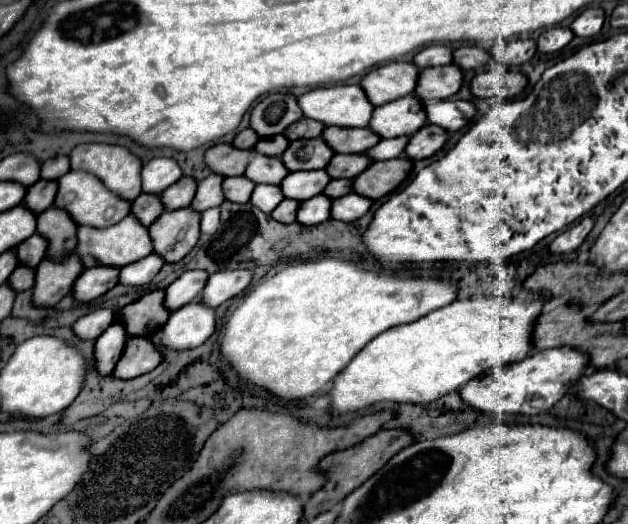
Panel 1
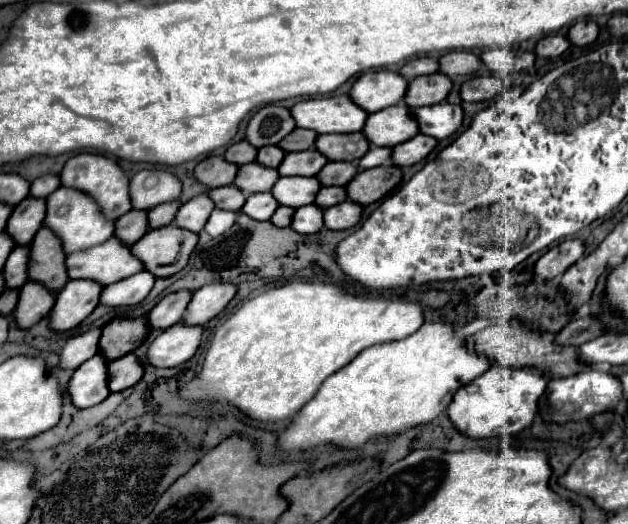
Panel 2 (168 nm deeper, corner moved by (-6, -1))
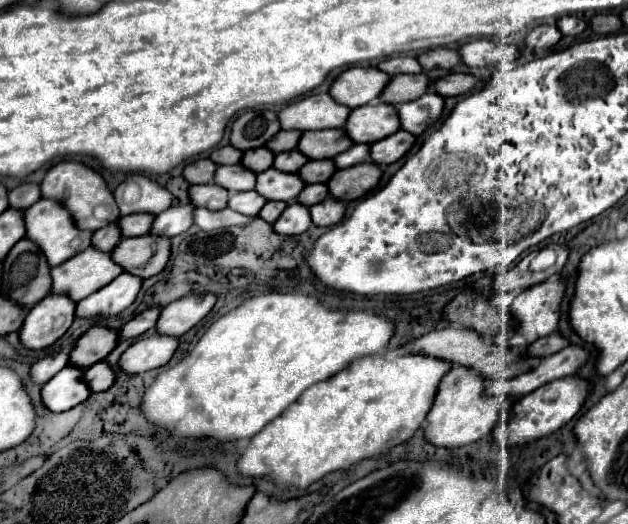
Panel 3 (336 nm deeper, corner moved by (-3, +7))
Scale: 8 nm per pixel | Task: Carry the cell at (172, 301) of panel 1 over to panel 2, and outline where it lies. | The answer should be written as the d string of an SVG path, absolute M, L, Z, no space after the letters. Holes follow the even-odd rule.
M181 290L181 292L173 292L167 294L147 316L147 326L151 330L167 330L173 324L181 322L187 302L191 300L191 292Z

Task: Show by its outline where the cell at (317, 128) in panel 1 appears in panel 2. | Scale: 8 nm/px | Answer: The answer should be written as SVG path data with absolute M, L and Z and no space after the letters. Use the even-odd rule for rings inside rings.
M295 128L281 144L279 148L283 148L283 152L295 152L295 150L307 150L307 148L313 148L315 146L315 138L317 134L311 130L299 130Z

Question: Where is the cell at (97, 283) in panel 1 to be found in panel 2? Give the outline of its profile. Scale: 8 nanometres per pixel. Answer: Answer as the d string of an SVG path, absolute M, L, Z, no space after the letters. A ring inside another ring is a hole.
M69 280L55 296L55 304L49 312L49 328L53 332L67 332L79 326L99 304L103 286L93 280Z

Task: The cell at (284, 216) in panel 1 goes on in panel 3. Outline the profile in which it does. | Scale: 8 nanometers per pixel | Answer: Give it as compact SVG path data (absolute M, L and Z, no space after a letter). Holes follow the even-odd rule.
M266 202L258 216L260 216L260 218L264 218L266 222L274 224L274 222L280 218L280 214L284 212L284 208L286 208L286 202Z

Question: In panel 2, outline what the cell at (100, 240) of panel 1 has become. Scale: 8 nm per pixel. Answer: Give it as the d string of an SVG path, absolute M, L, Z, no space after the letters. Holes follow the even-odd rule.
M111 238L111 242L103 242L103 246L95 246L95 250L71 254L65 264L69 280L95 280L101 286L115 284L143 270L143 266L131 258L129 246L119 246L115 238Z

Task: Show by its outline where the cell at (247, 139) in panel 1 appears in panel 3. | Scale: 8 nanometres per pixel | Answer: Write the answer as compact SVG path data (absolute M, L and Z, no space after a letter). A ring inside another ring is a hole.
M224 146L224 148L218 148L212 152L210 160L214 160L216 164L238 164L240 158L242 158L242 150L236 150L234 146Z

